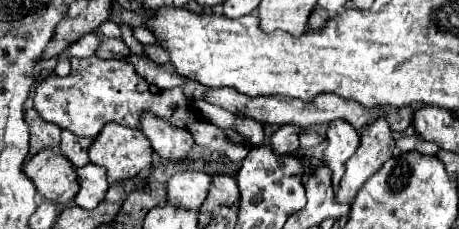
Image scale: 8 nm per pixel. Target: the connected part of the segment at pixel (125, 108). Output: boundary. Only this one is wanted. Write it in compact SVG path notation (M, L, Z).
M90 56L70 58L70 64L72 72L66 78L52 74L36 86L34 108L46 122L54 122L76 136L96 138L102 126L106 126L108 122L138 128L138 118L142 118L142 110L150 110L152 114L158 114L158 118L172 122L172 126L184 130L200 120L200 114L192 108L192 98L186 98L182 90L160 90L158 94L152 94L150 84L128 62Z

